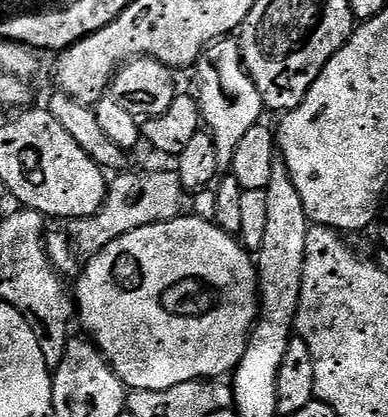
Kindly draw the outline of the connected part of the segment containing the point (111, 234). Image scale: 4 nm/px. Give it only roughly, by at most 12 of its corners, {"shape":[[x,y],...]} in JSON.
{"shape":[[122,170],[95,216],[69,225],[87,257],[183,215],[177,171]]}

